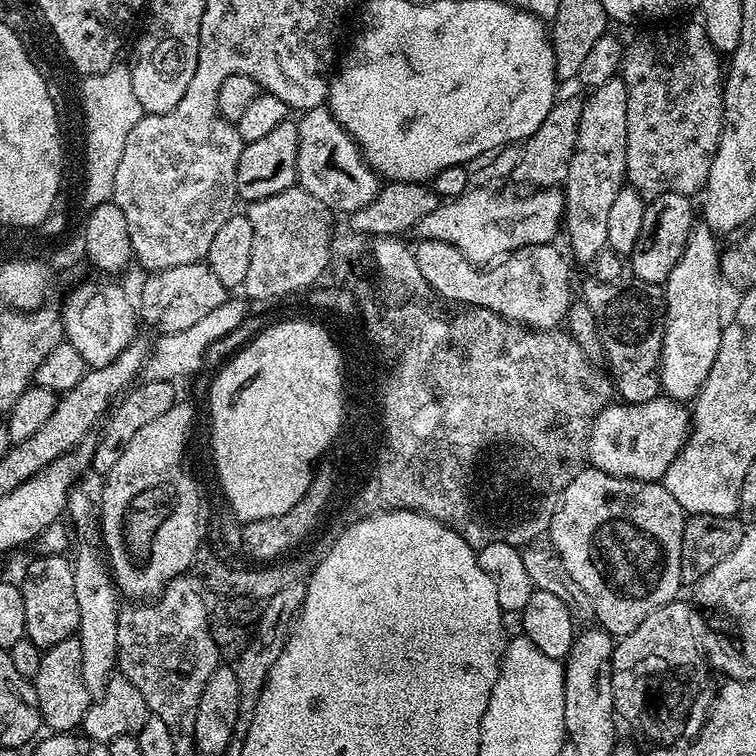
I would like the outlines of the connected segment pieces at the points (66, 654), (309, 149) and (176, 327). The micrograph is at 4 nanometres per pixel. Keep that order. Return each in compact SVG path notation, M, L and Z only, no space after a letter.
M79 635L66 638L41 655L38 674L34 678L36 704L40 707L40 719L48 724L53 733L68 734L84 720L88 712L88 703L93 703L93 693L86 690L86 682L82 678L82 646Z
M326 106L309 108L298 120L298 162L296 163L296 178L299 187L305 188L318 202L322 202L333 213L351 214L360 207L366 206L379 194L382 187L381 177L373 172L372 167L364 161L360 147L352 141L351 134L334 118L334 114Z
M207 263L187 264L173 268L161 268L153 271L144 280L138 296L138 312L148 324L160 328L161 333L181 332L194 326L194 322L206 318L212 310L222 306L226 299L226 290L218 278L208 269Z

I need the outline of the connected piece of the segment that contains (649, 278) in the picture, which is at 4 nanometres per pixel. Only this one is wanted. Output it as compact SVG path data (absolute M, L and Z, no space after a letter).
M662 194L651 197L647 201L642 214L642 234L638 234L630 257L631 275L633 272L641 280L641 282L639 281L641 285L663 285L670 270L674 270L674 266L678 266L678 258L682 258L682 254L686 250L686 242L698 220L697 209L696 212L692 209L692 203L693 201L689 197L682 194Z

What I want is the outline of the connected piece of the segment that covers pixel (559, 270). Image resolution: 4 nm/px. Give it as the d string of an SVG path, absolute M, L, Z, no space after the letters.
M420 240L417 245L414 248L414 255L418 270L422 270L425 285L429 289L432 287L438 295L445 296L448 300L458 300L462 306L494 310L499 316L512 320L515 324L522 324L526 328L556 330L565 323L568 309L574 301L572 276L568 273L570 260L564 252L565 257L555 248L557 246L555 243L522 246L517 252L508 253L499 262L493 263L483 270L477 265L471 264L454 246L441 240Z

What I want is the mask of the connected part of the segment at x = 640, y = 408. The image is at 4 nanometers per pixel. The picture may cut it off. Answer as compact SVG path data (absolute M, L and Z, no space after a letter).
M657 398L641 404L609 402L594 418L586 460L591 467L627 480L663 481L688 438L690 412L681 401Z

